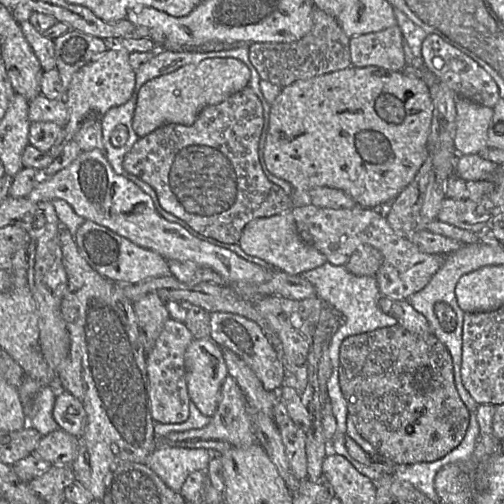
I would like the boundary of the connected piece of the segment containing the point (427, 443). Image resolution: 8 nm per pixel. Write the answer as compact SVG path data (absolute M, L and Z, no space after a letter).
M396 324L351 336L340 345L339 361L339 383L348 416L377 454L398 465L433 462L463 440L470 422L470 411L456 389L452 357L433 333L417 334Z

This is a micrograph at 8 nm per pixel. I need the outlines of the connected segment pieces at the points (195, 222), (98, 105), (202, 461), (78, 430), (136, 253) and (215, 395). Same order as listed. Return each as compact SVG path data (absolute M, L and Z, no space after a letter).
M246 87L219 104L205 107L192 125L166 124L140 138L125 155L123 167L129 174L138 177L150 185L157 194L160 207L184 221L188 225L187 230L192 235L202 240L213 238L219 242L237 244L240 241L245 226L254 219L281 214L291 210L293 207L291 197L281 187L268 179L260 162L258 146L263 129L263 122L263 108L261 102L254 92L249 87Z
M109 42L109 48L98 58L83 66L72 77L66 89L64 103L69 111L69 122L63 126L63 137L56 140L48 151L57 157L66 143L73 140L74 135L84 126L101 122L106 112L128 102L135 90L136 72L129 63L129 52L116 42Z
M158 446L145 460L175 492L179 492L187 477L195 471L206 471L213 453L205 448Z
M68 392L56 395L53 406L53 418L58 428L80 437L86 428L87 417L81 402Z
M86 220L73 237L81 256L98 274L112 282L137 284L171 275L168 262L162 256L90 220Z
M210 338L193 339L185 352L187 390L191 402L208 417L213 417L220 399L220 391L228 369L223 349Z

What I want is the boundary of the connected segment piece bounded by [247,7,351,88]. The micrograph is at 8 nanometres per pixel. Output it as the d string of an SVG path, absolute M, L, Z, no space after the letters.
M315 7L313 26L307 35L292 43L251 43L248 44L249 60L261 79L280 88L292 83L343 70L351 66L349 40L336 18Z

